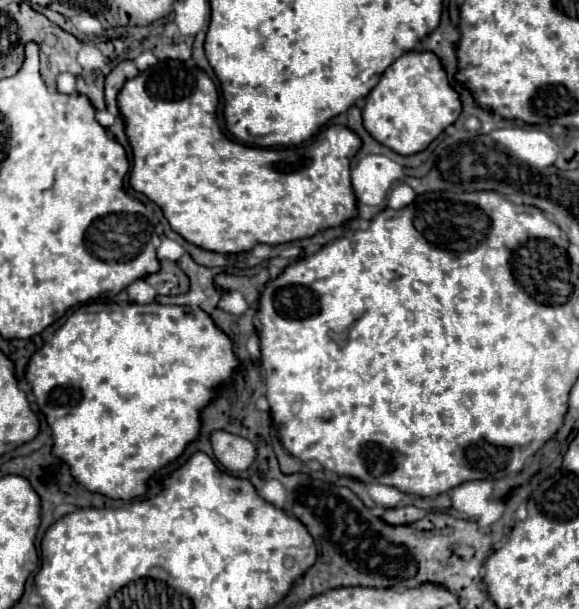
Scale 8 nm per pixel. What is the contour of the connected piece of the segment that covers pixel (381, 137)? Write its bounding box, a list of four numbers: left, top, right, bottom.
[362,52,462,156]

